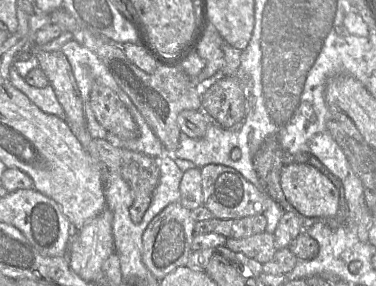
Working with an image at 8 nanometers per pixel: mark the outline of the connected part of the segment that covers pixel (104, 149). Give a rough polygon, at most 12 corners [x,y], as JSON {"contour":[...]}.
{"contour":[[93,139],[106,171],[133,193],[130,218],[139,223],[158,185],[154,157]]}

